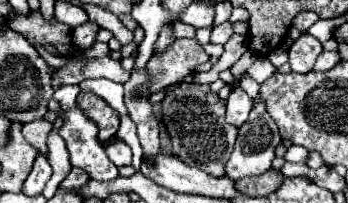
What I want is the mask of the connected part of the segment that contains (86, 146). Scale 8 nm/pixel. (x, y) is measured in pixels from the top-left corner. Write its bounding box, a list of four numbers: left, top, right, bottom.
[54,85,118,181]

